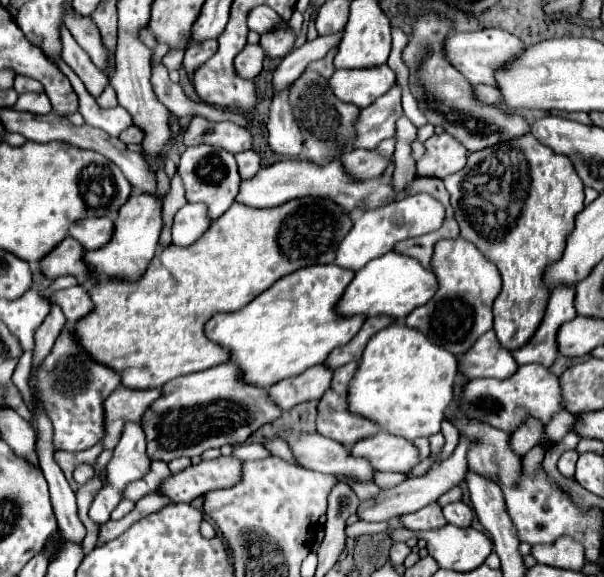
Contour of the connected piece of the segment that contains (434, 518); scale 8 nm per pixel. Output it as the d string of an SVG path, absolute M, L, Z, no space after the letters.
M436 503L426 505L422 511L416 511L416 513L410 513L410 515L402 515L400 519L402 519L404 527L412 529L412 531L426 531L426 529L436 529L436 527L444 527L446 525L442 509Z

